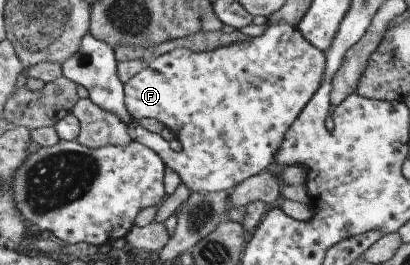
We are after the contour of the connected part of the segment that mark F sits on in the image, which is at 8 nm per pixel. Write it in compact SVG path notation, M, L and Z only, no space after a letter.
M267 23L267 29L258 37L251 37L245 42L226 47L217 47L215 50L204 53L194 53L184 47L174 48L168 53L152 58L143 70L137 71L123 87L123 104L125 110L132 116L133 120L141 120L142 118L158 120L165 128L168 128L174 138L181 145L181 154L183 154L183 162L181 164L164 164L167 169L171 169L180 178L180 182L185 184L191 192L202 191L226 191L229 192L237 183L249 178L250 176L259 174L270 168L273 164L272 158L276 153L285 131L289 125L297 118L301 109L309 102L309 99L319 88L320 82L323 80L324 71L324 54L311 46L302 36L301 33L287 23Z

